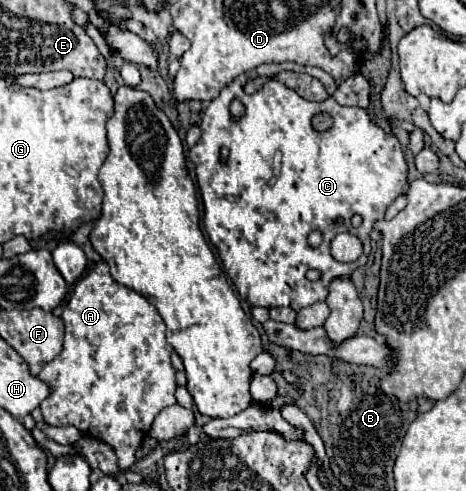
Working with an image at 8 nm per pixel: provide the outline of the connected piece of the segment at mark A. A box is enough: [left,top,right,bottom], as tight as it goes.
[40,263,176,469]

